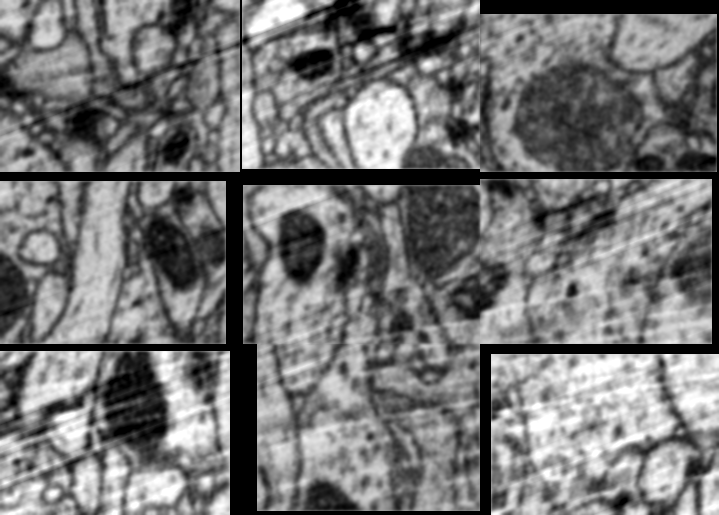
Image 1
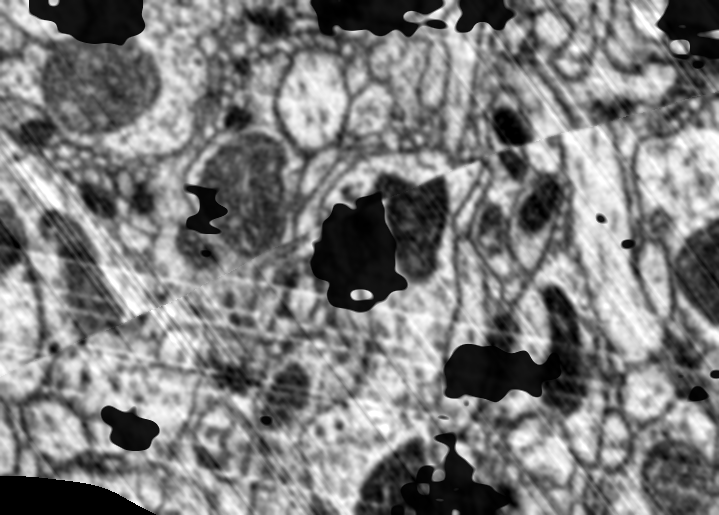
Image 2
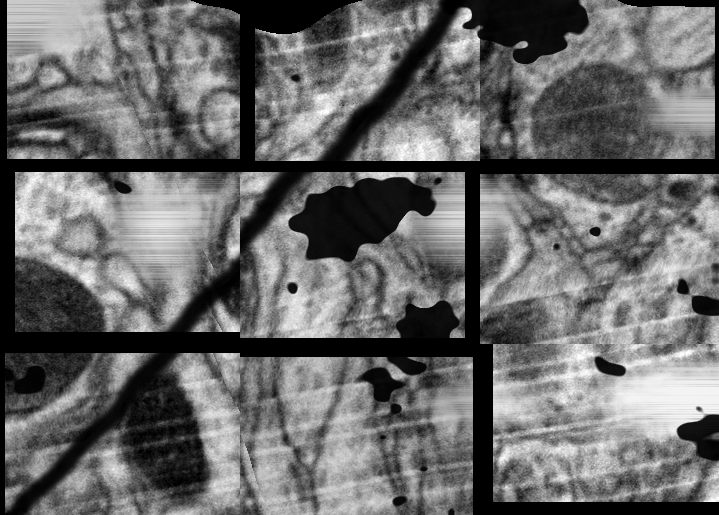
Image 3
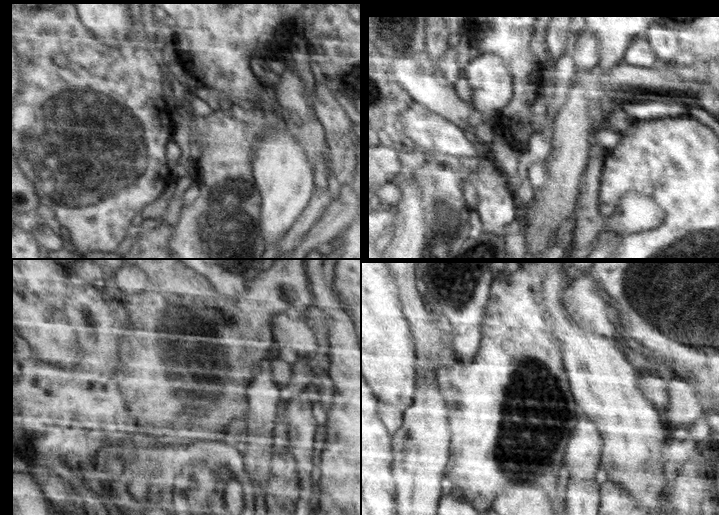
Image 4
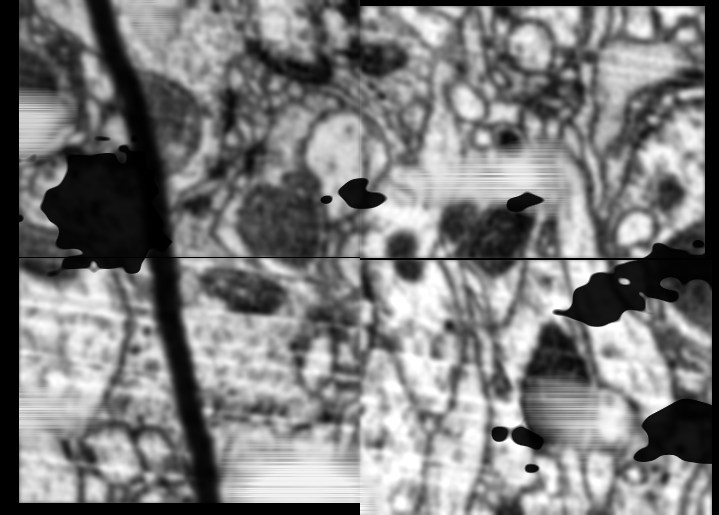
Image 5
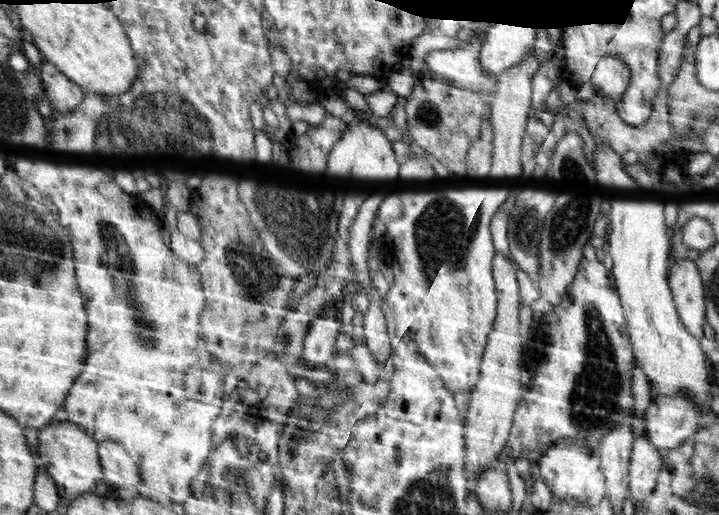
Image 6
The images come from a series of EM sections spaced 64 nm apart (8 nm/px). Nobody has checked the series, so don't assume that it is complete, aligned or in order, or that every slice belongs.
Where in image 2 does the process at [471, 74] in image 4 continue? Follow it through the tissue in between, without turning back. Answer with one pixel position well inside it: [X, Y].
[553, 29]

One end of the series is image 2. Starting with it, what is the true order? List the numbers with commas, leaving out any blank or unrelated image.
2, 6, 1, 5, 3, 4

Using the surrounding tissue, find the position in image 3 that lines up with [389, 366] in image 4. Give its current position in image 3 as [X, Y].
[304, 401]

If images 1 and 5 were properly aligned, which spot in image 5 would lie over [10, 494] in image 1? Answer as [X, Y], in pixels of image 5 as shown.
[678, 474]

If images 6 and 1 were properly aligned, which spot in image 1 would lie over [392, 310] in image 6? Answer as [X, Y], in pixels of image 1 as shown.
[344, 316]

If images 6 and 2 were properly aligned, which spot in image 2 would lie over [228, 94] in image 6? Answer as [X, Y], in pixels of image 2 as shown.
[177, 33]

